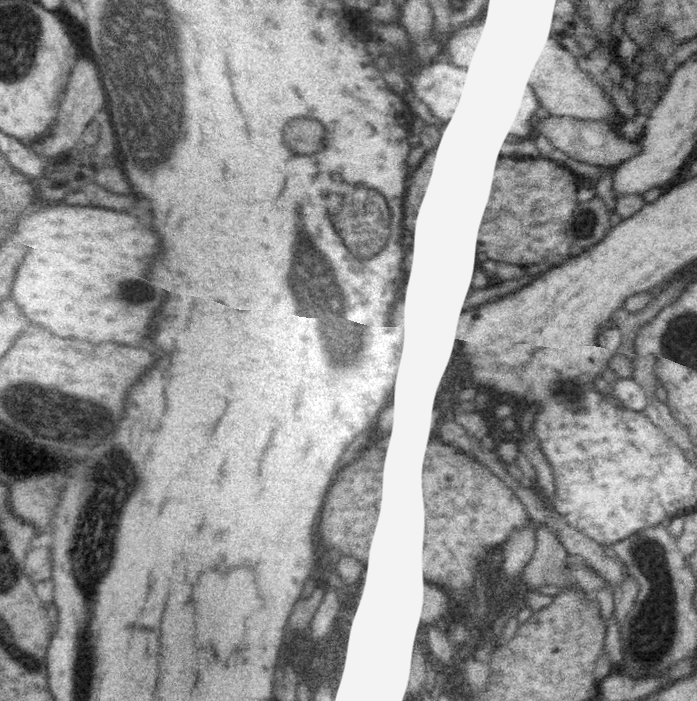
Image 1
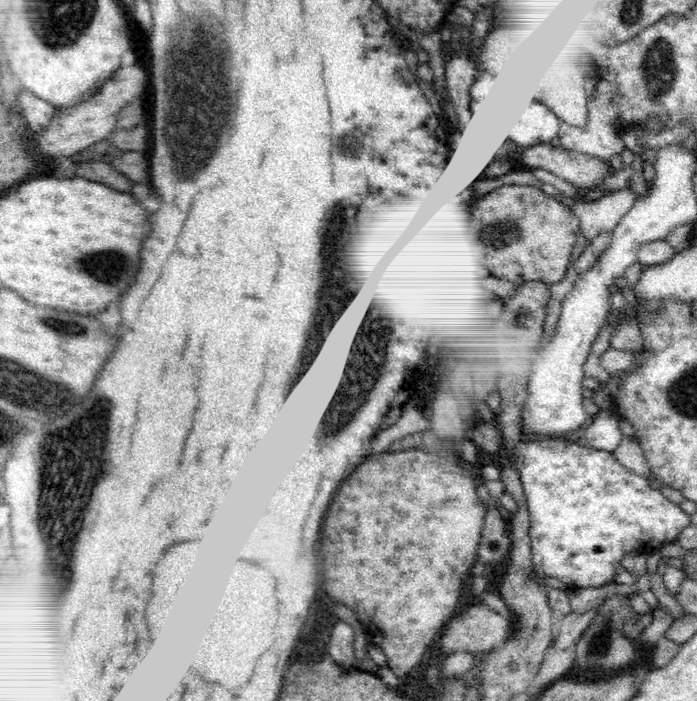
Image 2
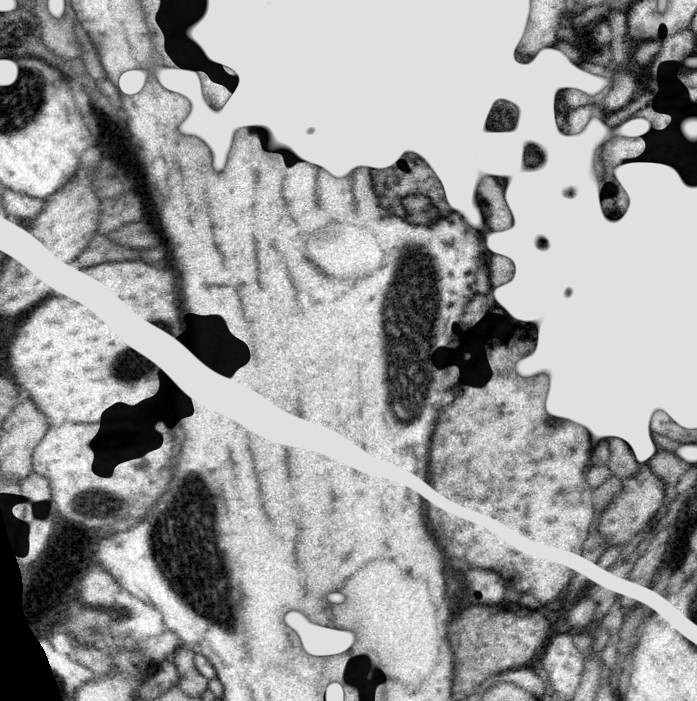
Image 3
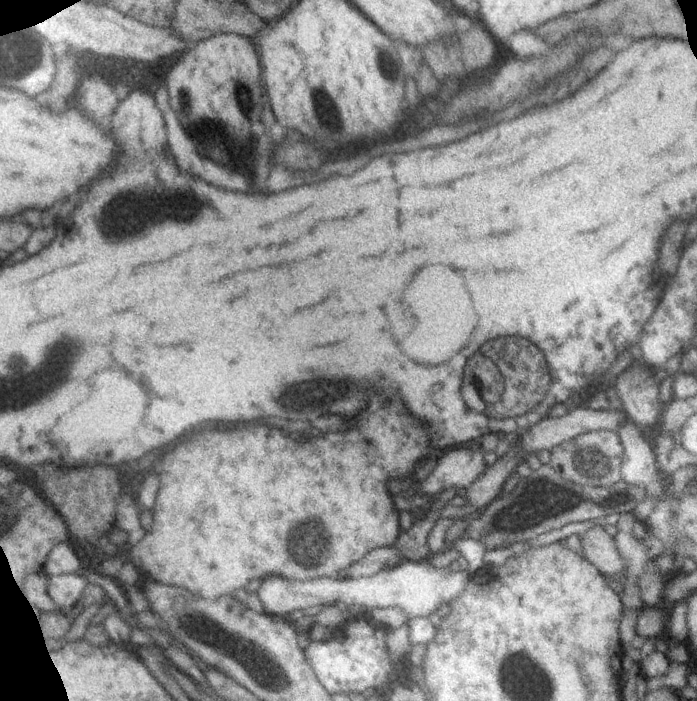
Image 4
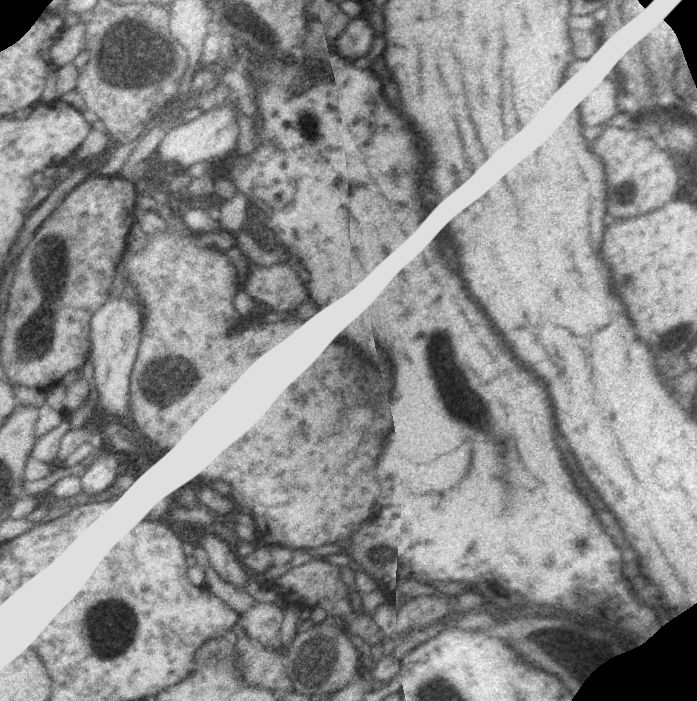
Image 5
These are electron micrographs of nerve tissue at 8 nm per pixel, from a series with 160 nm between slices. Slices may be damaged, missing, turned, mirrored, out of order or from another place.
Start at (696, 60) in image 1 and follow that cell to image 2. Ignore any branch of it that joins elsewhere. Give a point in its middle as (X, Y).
(555, 406)

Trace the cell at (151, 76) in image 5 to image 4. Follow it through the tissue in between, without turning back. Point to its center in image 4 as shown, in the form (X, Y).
(0, 537)

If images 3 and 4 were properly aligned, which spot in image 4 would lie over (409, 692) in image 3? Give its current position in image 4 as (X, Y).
(23, 442)

